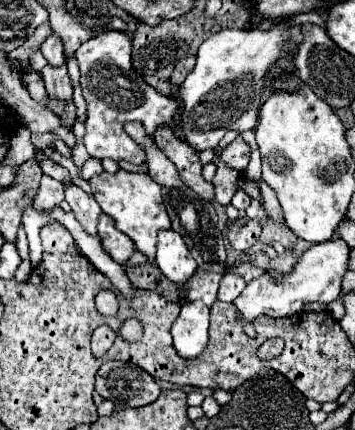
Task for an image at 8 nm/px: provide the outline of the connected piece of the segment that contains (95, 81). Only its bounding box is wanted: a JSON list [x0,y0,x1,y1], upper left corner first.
[76,30,178,164]

